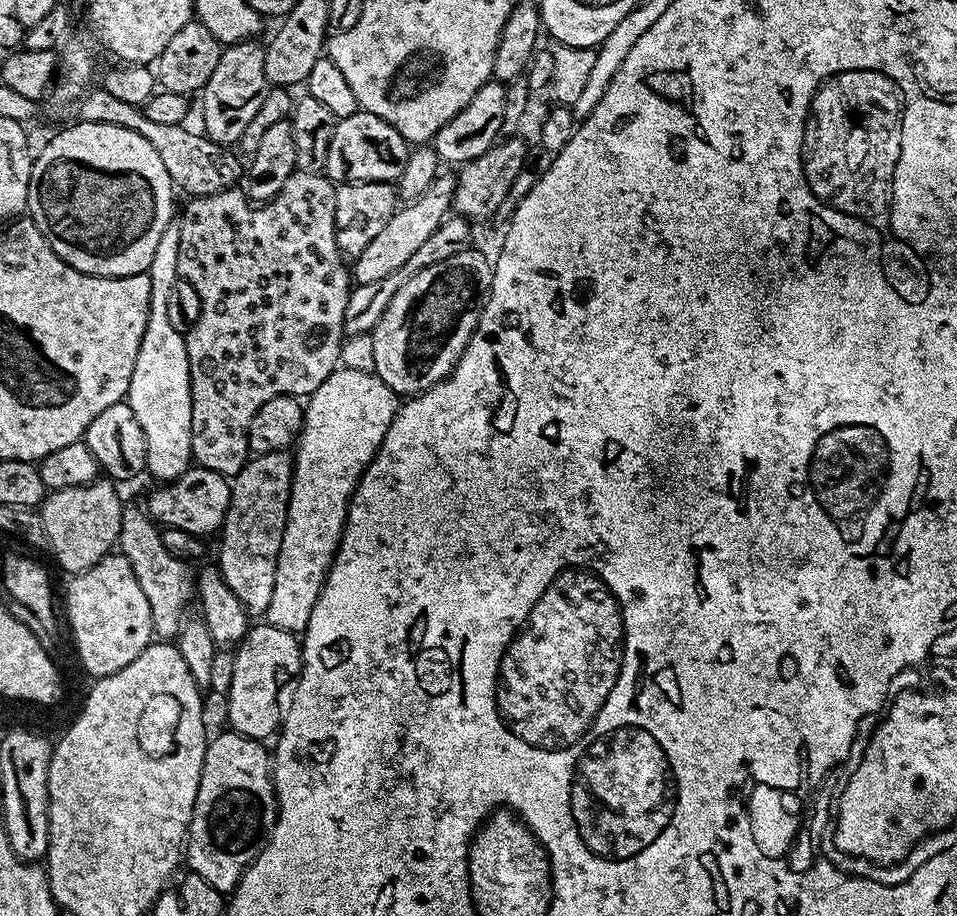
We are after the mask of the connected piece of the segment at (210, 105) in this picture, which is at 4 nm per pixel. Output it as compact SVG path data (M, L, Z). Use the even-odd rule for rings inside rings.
M256 42L227 45L220 53L218 66L214 66L214 74L210 74L210 82L206 82L199 97L205 114L204 135L225 146L239 145L246 126L262 107L262 98L266 98L269 87L264 48Z

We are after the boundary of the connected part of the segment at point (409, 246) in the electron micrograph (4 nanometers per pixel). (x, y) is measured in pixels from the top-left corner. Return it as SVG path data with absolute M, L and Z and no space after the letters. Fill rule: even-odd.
M437 175L436 181L426 190L426 194L397 207L386 226L375 235L374 240L362 250L360 256L355 257L356 284L379 282L381 278L386 278L386 274L394 274L394 270L398 270L398 266L402 266L402 262L406 262L406 258L410 258L410 254L414 254L414 250L418 250L418 246L422 246L422 242L426 242L426 238L434 234L434 230L438 230L440 223L449 215L452 195L456 189L456 176L444 175Z

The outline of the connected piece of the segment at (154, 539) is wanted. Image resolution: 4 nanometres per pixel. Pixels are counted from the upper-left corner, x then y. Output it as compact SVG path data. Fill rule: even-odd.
M130 502L124 504L118 552L130 562L130 570L134 570L134 578L138 578L138 586L142 586L142 594L146 594L146 602L150 602L150 618L153 633L161 641L168 642L179 637L180 626L185 619L184 607L188 604L188 595L192 592L192 572L189 565L180 560L166 546L162 546L160 528L143 507Z

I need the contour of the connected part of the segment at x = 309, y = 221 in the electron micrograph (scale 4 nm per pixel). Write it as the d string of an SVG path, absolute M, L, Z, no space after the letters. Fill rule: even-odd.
M295 171L292 173L292 177L286 182L286 186L279 194L273 198L273 200L266 200L260 203L253 203L249 200L247 195L239 187L228 188L224 192L218 194L210 194L209 196L198 196L189 199L188 205L184 208L184 217L178 220L180 225L180 241L178 242L178 270L180 271L180 279L190 282L190 286L194 286L194 290L198 290L198 298L200 299L200 317L196 325L190 329L185 335L184 341L186 342L186 354L188 361L190 362L190 378L191 378L191 394L192 394L192 406L191 406L191 418L192 418L192 458L193 461L199 467L206 470L214 470L218 474L222 474L226 477L233 477L240 473L242 466L247 464L250 459L250 453L248 451L248 426L254 414L261 406L265 405L270 398L278 396L295 396L297 398L307 398L312 395L314 390L318 390L318 386L322 386L322 382L326 382L326 378L330 378L330 374L336 371L340 360L340 343L346 340L344 335L344 319L346 318L346 304L348 302L348 296L351 294L354 287L353 277L350 275L350 268L346 263L346 257L341 252L338 242L335 238L335 194L337 185L333 181L329 180L327 176L320 172L302 172Z

